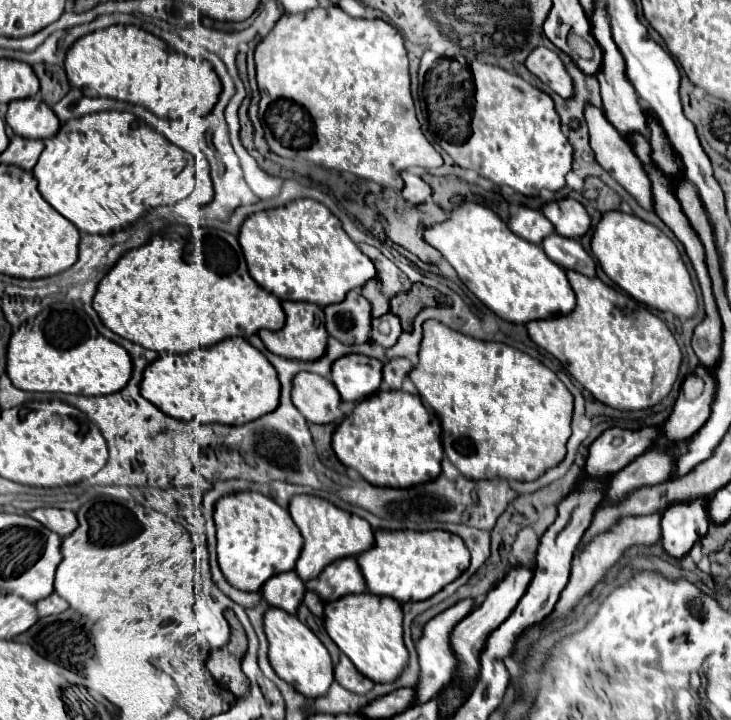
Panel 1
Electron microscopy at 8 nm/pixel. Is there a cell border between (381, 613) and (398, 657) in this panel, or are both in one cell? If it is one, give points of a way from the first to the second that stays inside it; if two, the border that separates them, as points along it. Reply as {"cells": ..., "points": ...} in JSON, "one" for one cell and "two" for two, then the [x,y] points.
{"cells":"one","points":[[373,631],[389,657]]}

